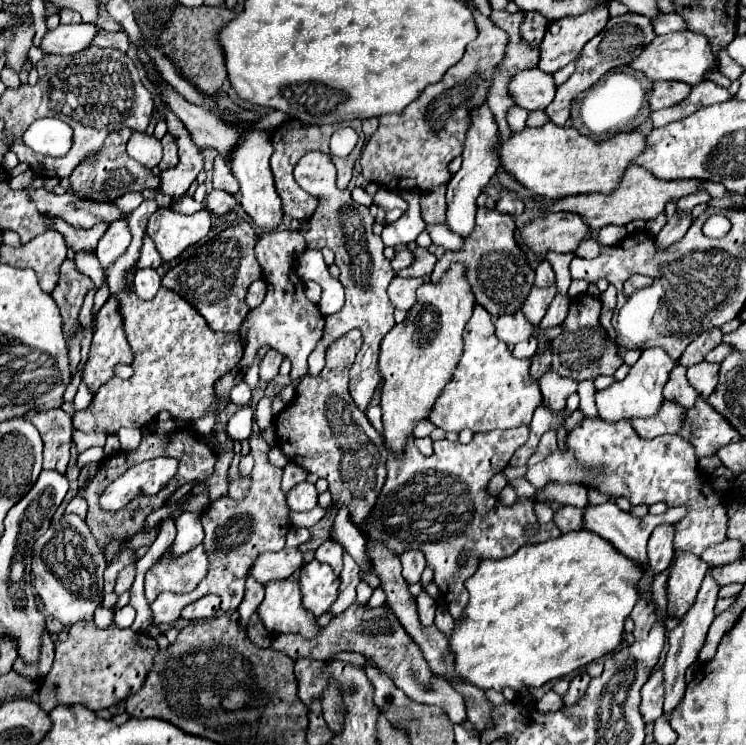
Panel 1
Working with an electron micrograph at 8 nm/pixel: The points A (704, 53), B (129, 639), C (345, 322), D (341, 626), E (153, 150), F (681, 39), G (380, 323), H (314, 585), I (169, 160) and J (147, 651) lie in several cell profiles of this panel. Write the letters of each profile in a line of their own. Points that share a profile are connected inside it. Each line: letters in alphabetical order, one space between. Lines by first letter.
A F
B J
C G
D
E
H
I

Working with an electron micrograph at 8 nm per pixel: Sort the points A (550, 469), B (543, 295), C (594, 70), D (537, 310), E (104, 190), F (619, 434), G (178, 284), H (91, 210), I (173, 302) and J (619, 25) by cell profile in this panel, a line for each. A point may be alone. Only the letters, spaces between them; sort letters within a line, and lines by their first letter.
A F
B D
C J
E
G
H
I

